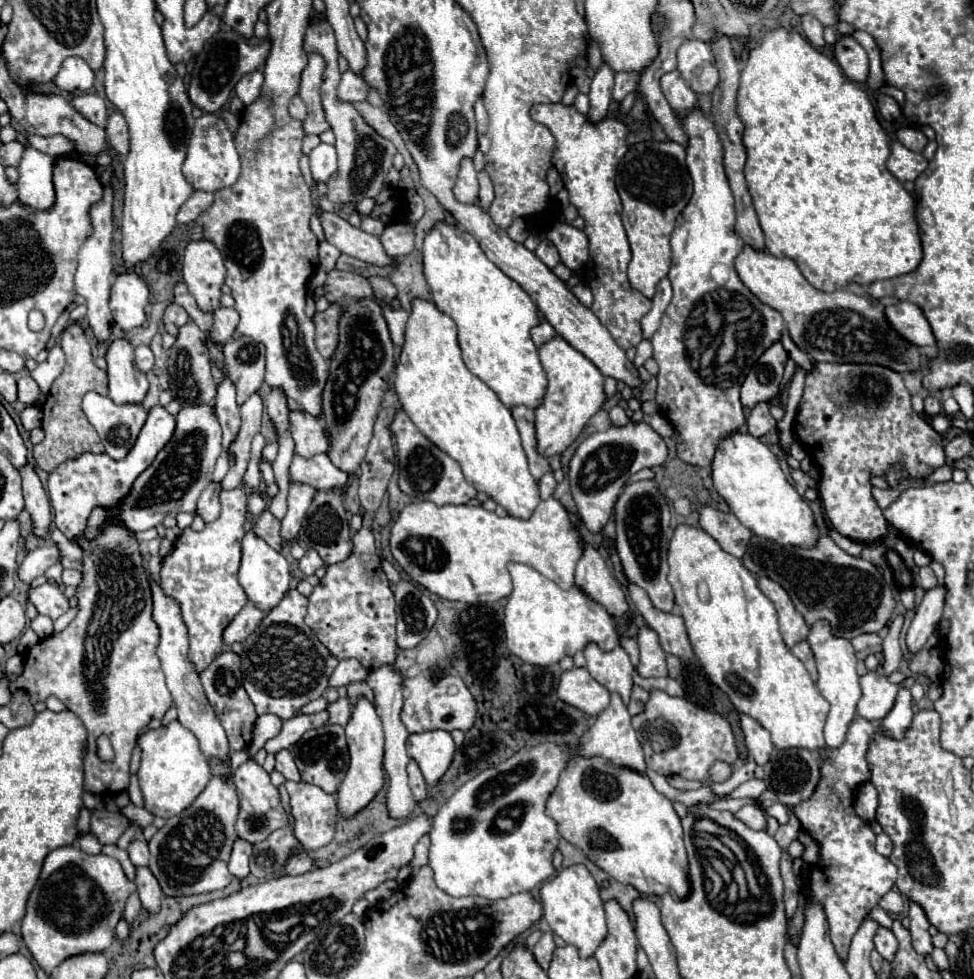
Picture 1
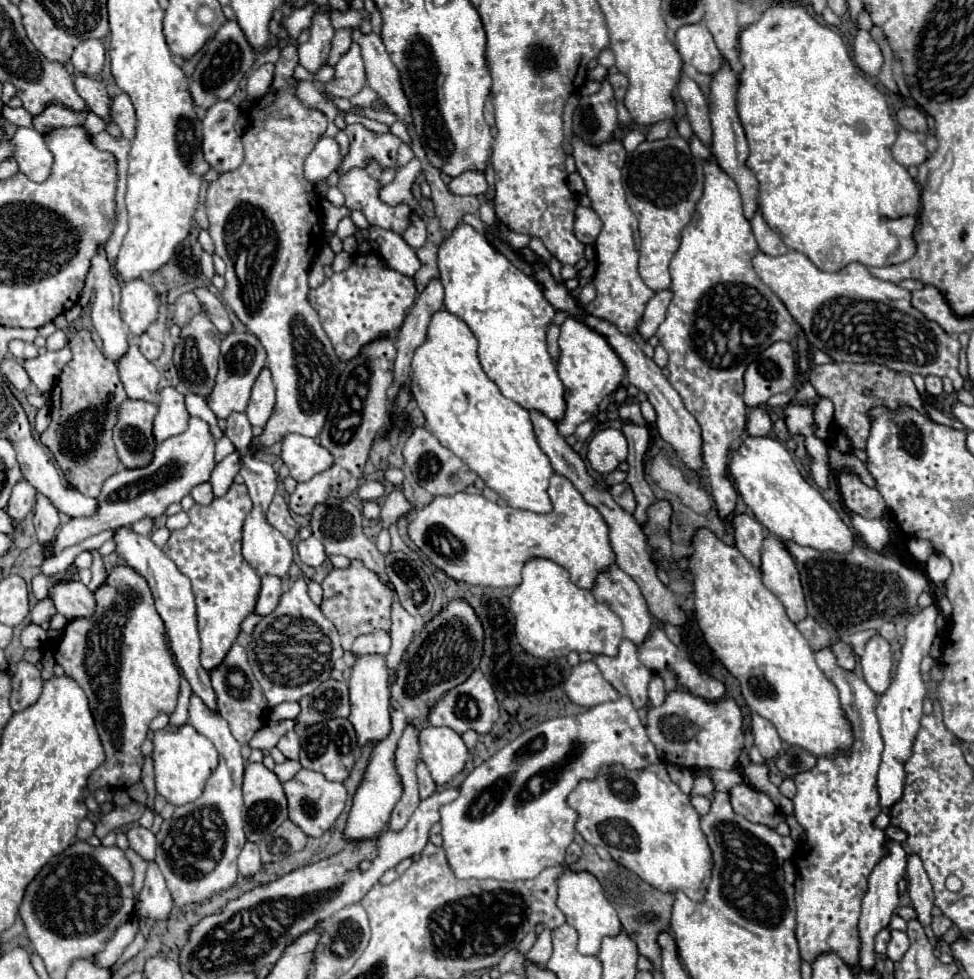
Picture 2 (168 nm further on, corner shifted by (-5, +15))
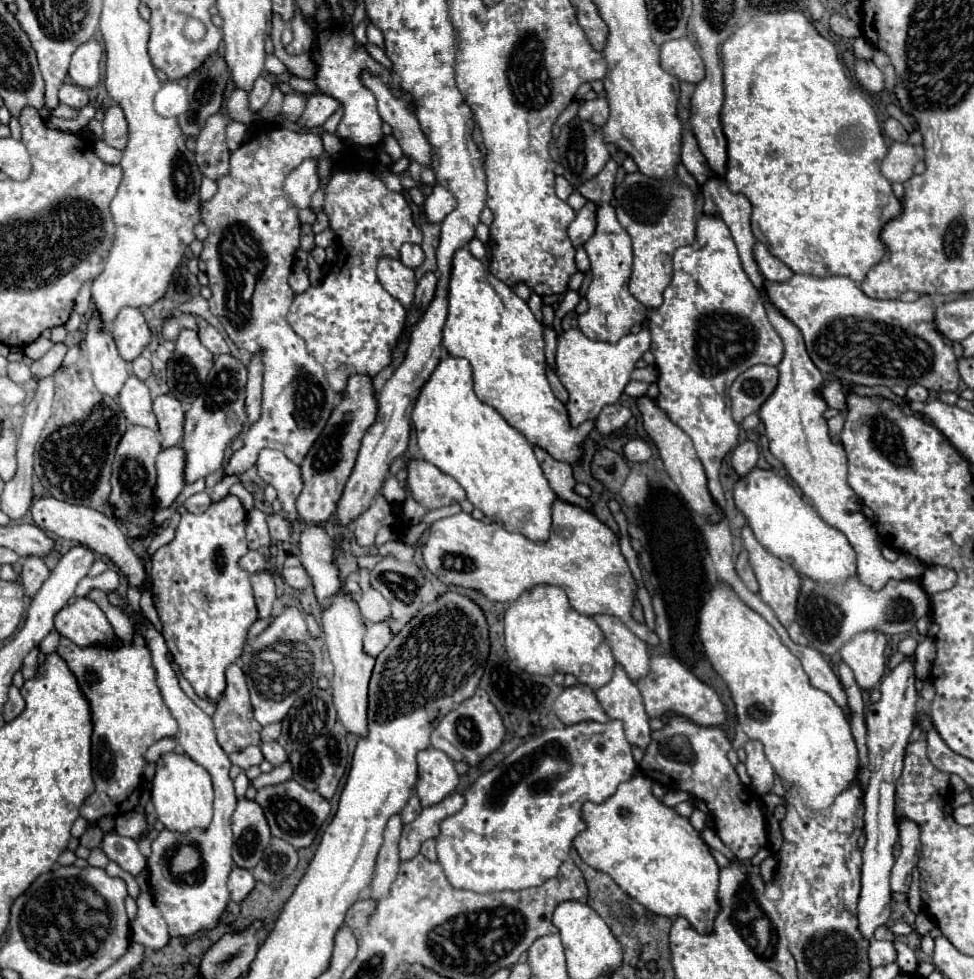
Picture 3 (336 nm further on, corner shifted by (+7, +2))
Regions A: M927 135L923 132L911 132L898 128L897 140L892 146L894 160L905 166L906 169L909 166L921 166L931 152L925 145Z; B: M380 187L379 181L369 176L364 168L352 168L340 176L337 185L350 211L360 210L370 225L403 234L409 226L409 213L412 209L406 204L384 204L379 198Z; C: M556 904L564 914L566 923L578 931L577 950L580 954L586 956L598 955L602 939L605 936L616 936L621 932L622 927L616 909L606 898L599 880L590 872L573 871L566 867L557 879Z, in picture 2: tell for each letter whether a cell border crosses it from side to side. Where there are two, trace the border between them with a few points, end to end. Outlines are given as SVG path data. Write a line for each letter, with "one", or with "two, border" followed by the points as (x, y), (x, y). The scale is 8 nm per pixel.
A: one
B: one
C: one

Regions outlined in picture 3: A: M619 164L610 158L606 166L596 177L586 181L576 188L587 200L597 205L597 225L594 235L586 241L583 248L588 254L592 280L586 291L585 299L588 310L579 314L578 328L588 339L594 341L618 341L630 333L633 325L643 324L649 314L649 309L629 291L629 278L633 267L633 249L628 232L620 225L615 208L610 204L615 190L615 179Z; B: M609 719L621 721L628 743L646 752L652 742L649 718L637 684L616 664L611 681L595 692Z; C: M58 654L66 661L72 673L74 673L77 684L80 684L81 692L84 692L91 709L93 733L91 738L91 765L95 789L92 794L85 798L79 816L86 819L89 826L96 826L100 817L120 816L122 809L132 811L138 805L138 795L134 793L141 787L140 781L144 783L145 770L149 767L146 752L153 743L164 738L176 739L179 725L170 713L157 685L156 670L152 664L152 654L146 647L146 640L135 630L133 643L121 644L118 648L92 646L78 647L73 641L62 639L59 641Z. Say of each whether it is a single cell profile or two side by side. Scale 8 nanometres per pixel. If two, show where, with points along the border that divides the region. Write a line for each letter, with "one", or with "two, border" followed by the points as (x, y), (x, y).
A: one
B: one
C: one

